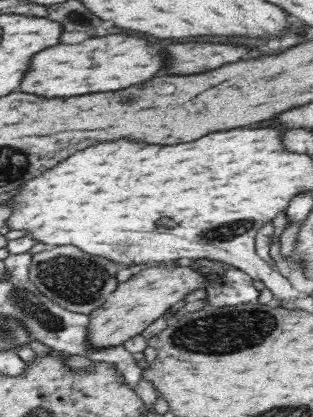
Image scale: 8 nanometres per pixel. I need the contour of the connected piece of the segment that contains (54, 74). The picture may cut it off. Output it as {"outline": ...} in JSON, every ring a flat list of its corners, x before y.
{"outline":[[112,34,104,38,88,38,78,44,58,43,37,52,18,90,44,98,68,98,128,88,154,76,162,76,162,70,164,56,152,44,136,36]]}

